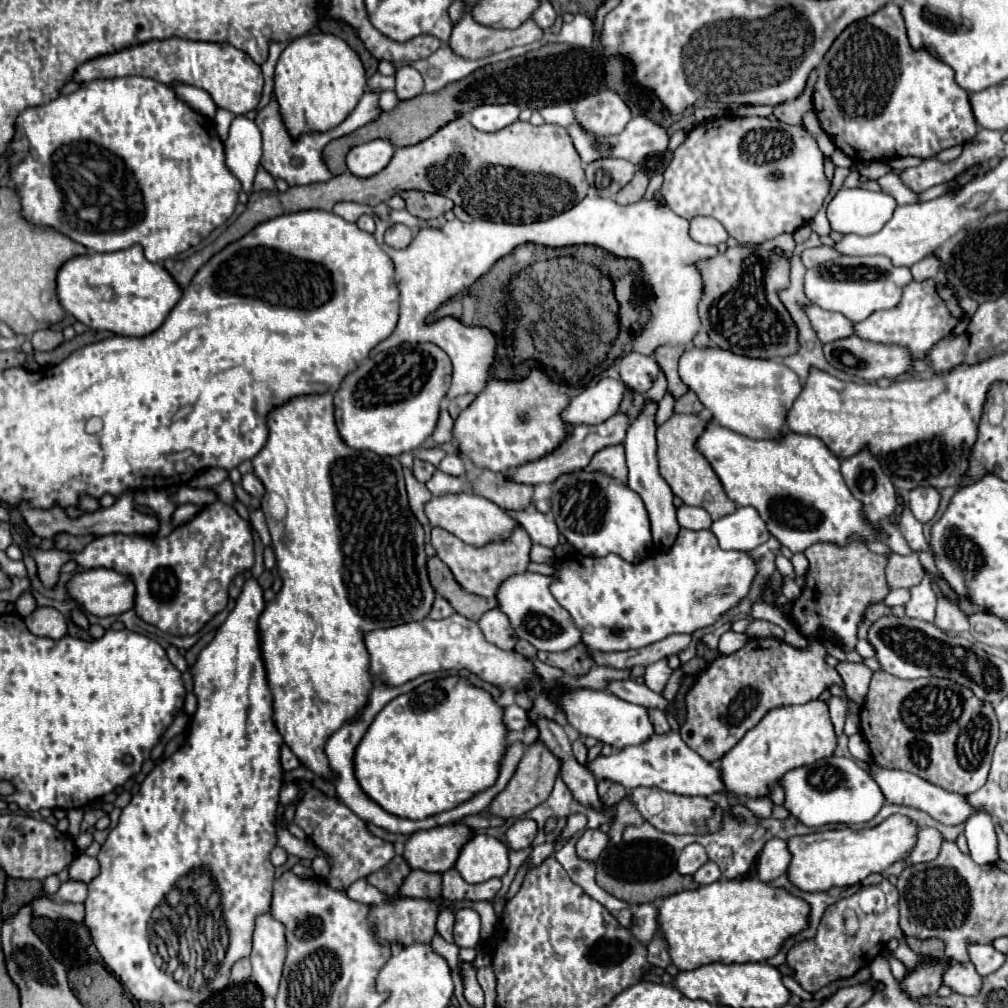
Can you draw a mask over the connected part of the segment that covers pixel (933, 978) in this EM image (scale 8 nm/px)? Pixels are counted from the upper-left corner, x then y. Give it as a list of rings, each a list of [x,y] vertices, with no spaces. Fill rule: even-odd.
[[[923,964],[921,968],[917,968],[915,972],[907,974],[899,986],[901,990],[913,998],[913,1000],[919,1000],[923,996],[931,996],[937,992],[937,988],[941,986],[939,982],[939,970],[941,966],[931,966],[931,964]]]

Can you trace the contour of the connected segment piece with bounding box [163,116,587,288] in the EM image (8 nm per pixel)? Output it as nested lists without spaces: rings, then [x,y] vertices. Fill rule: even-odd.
[[[459,116],[439,128],[427,140],[397,148],[391,162],[371,178],[355,178],[351,172],[333,176],[321,184],[293,186],[287,192],[251,192],[247,210],[207,248],[187,260],[165,260],[165,270],[185,288],[195,272],[227,244],[251,232],[257,224],[281,214],[301,210],[333,210],[337,202],[357,202],[377,206],[403,190],[423,190],[443,194],[461,206],[469,216],[491,222],[531,224],[559,216],[579,204],[587,194],[583,162],[571,142],[569,132],[557,124],[533,126],[529,122],[513,122],[497,132],[477,130],[465,116]]]

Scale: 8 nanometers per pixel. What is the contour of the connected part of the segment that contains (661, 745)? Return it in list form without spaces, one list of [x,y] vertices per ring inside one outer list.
[[[669,730],[667,734],[653,734],[643,744],[627,746],[609,756],[599,754],[595,760],[587,760],[585,766],[595,776],[595,780],[611,780],[627,790],[637,786],[655,786],[665,792],[687,796],[709,796],[713,792],[725,792],[719,768],[707,764],[699,754],[695,754],[675,730]]]

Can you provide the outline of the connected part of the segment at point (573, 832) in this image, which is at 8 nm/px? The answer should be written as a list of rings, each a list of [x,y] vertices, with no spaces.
[[[581,814],[569,818],[567,824],[565,824],[565,828],[563,828],[563,832],[559,834],[559,838],[565,840],[565,838],[573,838],[573,836],[577,836],[581,830],[585,830],[585,824],[587,824],[587,820],[585,820]]]

